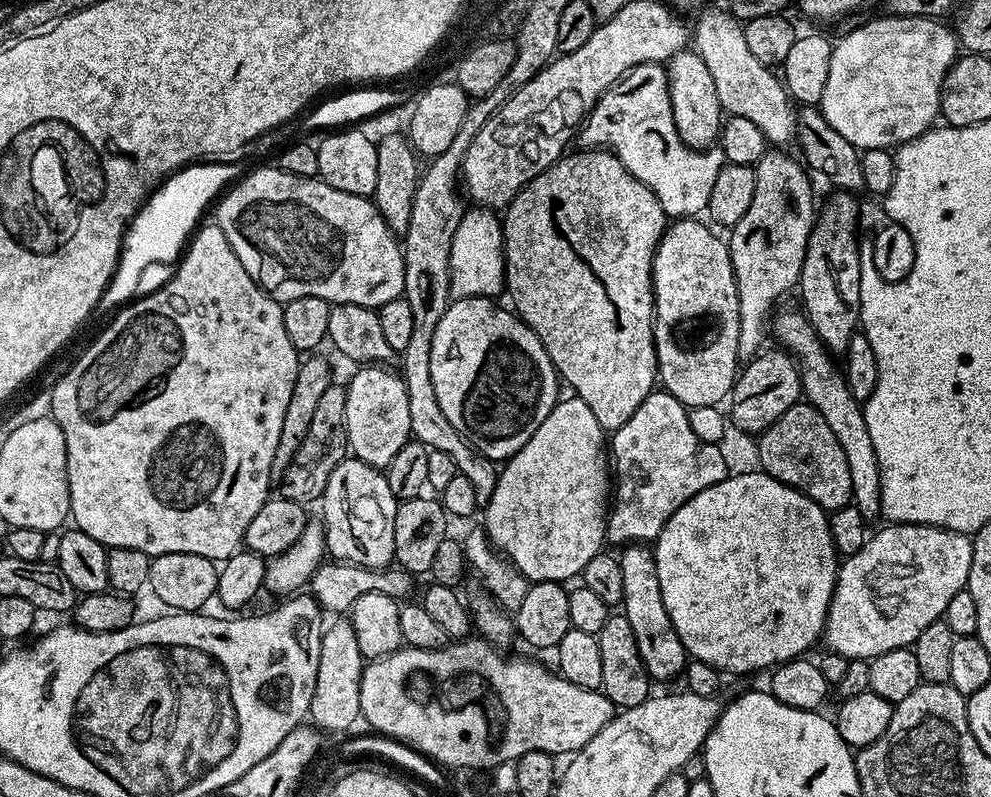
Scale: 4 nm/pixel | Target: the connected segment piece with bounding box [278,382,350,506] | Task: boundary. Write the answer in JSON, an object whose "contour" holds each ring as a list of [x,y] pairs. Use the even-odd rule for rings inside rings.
{"contour":[[[333,382],[322,394],[318,407],[310,421],[310,430],[306,430],[306,438],[302,438],[302,446],[294,454],[290,466],[278,478],[280,484],[279,499],[311,505],[311,500],[319,501],[326,490],[326,482],[330,482],[330,474],[334,474],[334,466],[349,455],[348,435],[346,434],[346,388],[343,383]]]}

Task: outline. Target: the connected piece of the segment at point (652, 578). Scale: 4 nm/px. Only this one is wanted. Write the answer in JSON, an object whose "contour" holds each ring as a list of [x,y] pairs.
{"contour":[[[633,542],[619,553],[622,566],[622,614],[634,629],[634,642],[638,642],[638,654],[646,666],[649,677],[656,680],[672,680],[685,671],[690,659],[670,614],[666,614],[666,602],[662,602],[662,586],[658,586],[658,566],[655,551],[647,543]]]}

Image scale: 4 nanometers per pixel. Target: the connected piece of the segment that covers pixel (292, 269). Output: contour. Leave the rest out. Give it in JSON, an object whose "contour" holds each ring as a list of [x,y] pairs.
{"contour":[[[278,166],[260,168],[257,172],[251,172],[249,171],[243,178],[237,179],[219,197],[218,203],[215,205],[215,208],[217,208],[214,220],[215,223],[220,225],[222,234],[226,234],[226,242],[230,242],[234,254],[238,254],[238,262],[242,262],[242,266],[246,266],[246,274],[250,274],[250,278],[259,288],[275,300],[281,302],[287,302],[294,298],[313,296],[314,298],[322,298],[331,305],[353,304],[354,306],[366,306],[367,308],[375,308],[377,310],[386,302],[403,297],[404,253],[401,241],[398,239],[397,233],[392,232],[390,226],[386,226],[382,214],[377,210],[375,203],[369,197],[359,196],[358,194],[346,194],[342,190],[334,190],[334,186],[330,186],[325,180],[319,178],[286,174]]]}

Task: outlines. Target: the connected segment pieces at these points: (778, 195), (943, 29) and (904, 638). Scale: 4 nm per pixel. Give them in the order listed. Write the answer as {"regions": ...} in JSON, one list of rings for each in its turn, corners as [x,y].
{"regions":[[[[769,150],[754,165],[756,169],[754,198],[750,201],[746,214],[742,214],[742,218],[730,230],[732,240],[727,241],[728,252],[732,255],[734,278],[738,286],[738,310],[740,311],[738,354],[741,358],[751,358],[765,347],[764,335],[766,337],[769,335],[770,321],[777,307],[775,304],[791,288],[793,291],[799,285],[802,262],[806,258],[806,246],[812,233],[814,208],[812,212],[812,184],[808,181],[809,173],[799,159],[796,161],[794,157],[787,156],[784,152],[787,151]]],[[[883,14],[877,20],[868,20],[848,32],[832,45],[830,74],[826,90],[819,102],[819,110],[855,148],[895,149],[918,138],[937,123],[940,116],[940,95],[944,79],[952,63],[958,58],[955,31],[931,16],[894,16]]],[[[889,523],[884,527],[876,530],[881,530],[881,532],[876,532],[873,536],[871,533],[865,539],[863,546],[839,565],[836,573],[836,589],[830,602],[828,623],[824,625],[822,640],[823,643],[828,643],[826,645],[827,651],[842,654],[847,660],[866,660],[870,662],[875,656],[881,656],[890,650],[898,650],[899,648],[906,648],[915,644],[918,634],[922,634],[922,630],[926,630],[926,626],[930,626],[930,622],[943,617],[946,606],[950,606],[950,598],[954,598],[954,594],[963,592],[968,587],[968,575],[970,574],[970,562],[972,561],[973,537],[971,535],[963,532],[951,532],[945,528],[935,528],[934,526],[926,526],[925,524]]]]}

